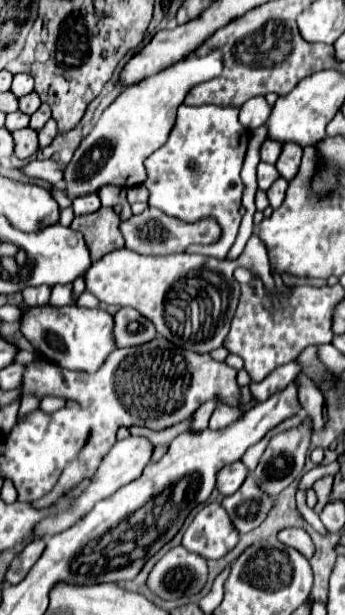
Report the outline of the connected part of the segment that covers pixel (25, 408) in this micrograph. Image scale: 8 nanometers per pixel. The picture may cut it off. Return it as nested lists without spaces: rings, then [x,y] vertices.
[[[21,395],[21,409],[19,409],[19,417],[25,415],[25,413],[29,413],[29,411],[33,411],[33,409],[37,409],[39,403],[41,403],[41,399],[35,397],[35,395]]]

